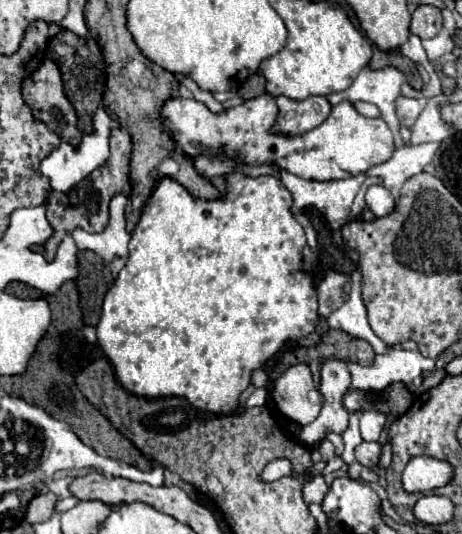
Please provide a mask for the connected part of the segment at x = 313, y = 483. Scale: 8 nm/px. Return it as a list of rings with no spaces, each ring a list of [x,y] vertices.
[[[314,475],[310,481],[304,483],[302,493],[304,493],[306,503],[322,503],[324,495],[328,493],[328,485],[326,485],[322,475]]]

